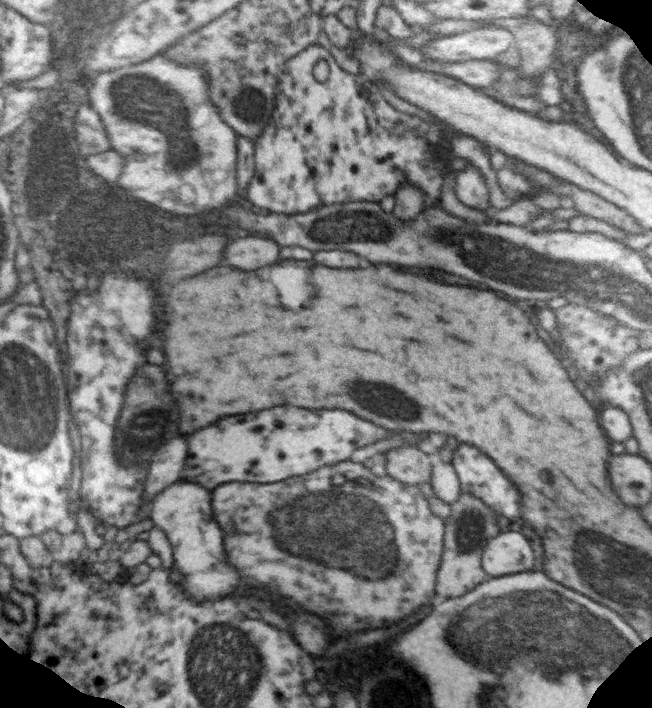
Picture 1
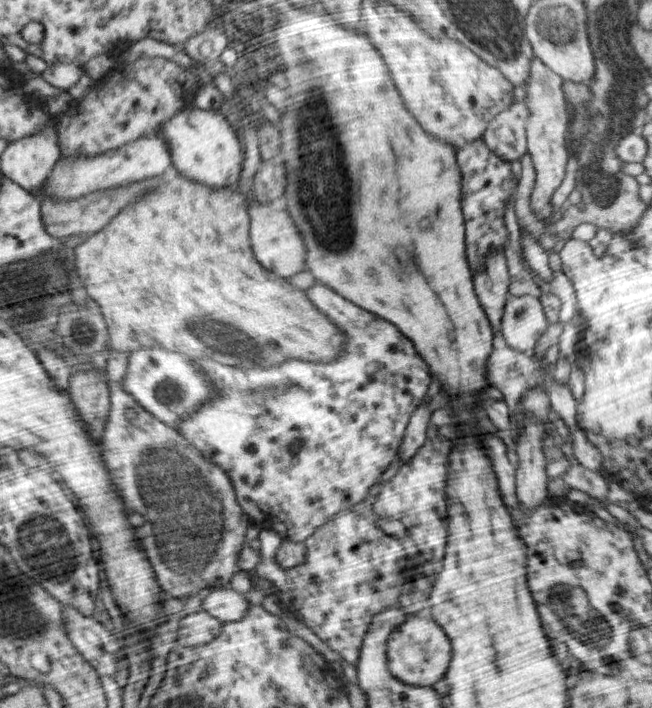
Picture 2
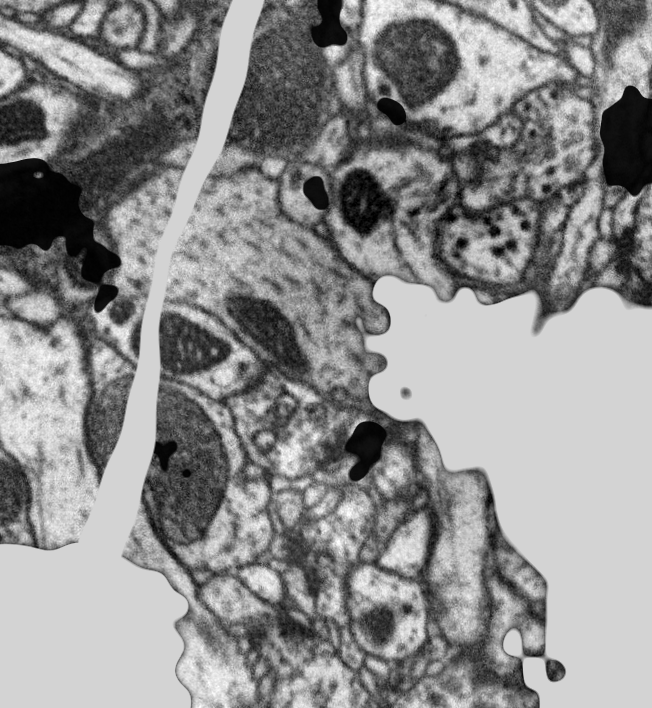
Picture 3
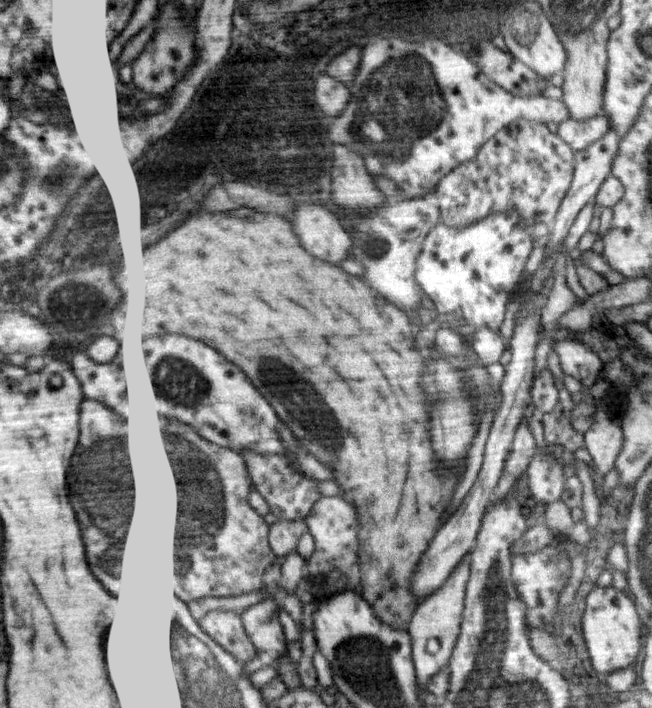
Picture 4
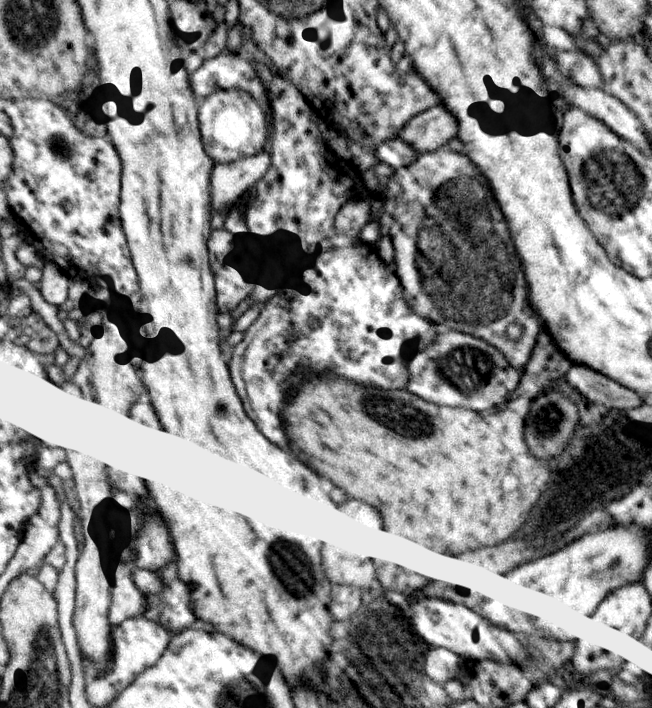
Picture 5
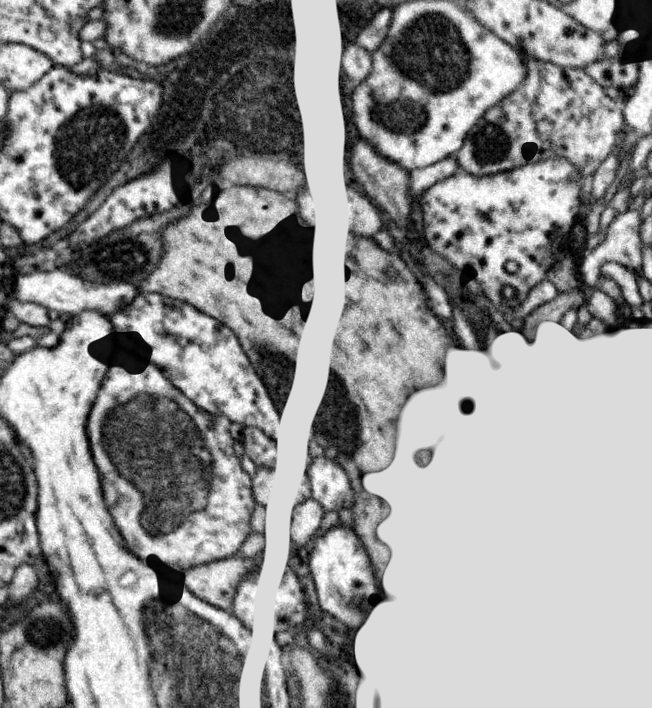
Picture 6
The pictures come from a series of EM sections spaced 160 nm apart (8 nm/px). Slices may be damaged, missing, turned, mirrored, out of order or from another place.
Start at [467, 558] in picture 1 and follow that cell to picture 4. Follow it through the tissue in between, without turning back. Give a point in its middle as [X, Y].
[227, 629]

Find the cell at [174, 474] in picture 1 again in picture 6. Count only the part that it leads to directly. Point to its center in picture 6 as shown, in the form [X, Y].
[57, 290]

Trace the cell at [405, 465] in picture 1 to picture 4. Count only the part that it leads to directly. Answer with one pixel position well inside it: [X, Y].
[284, 536]

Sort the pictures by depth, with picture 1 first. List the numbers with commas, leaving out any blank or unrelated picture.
1, 6, 4, 3, 5, 2

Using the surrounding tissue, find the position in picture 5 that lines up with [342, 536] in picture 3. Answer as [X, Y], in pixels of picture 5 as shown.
[283, 202]

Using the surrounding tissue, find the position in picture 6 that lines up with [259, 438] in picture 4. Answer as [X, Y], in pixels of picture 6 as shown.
[235, 395]

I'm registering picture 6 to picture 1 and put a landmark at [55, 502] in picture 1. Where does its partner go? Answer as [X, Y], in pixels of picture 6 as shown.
[42, 226]

